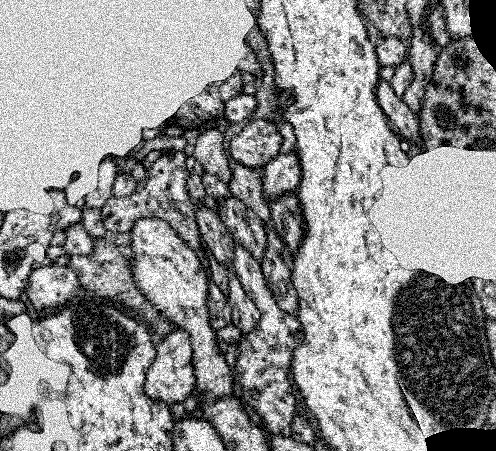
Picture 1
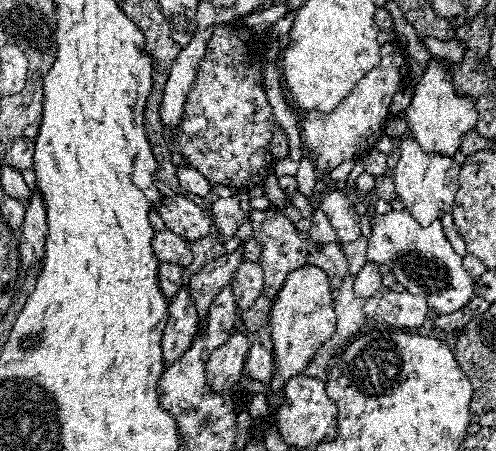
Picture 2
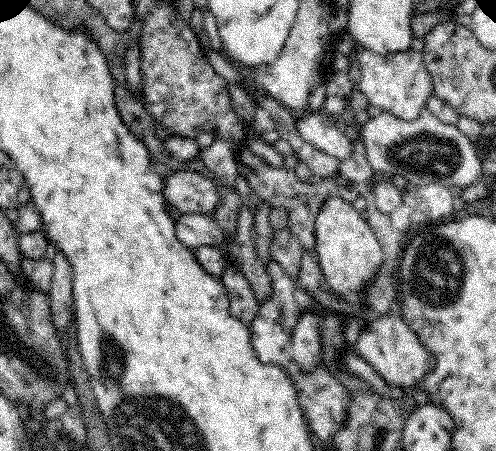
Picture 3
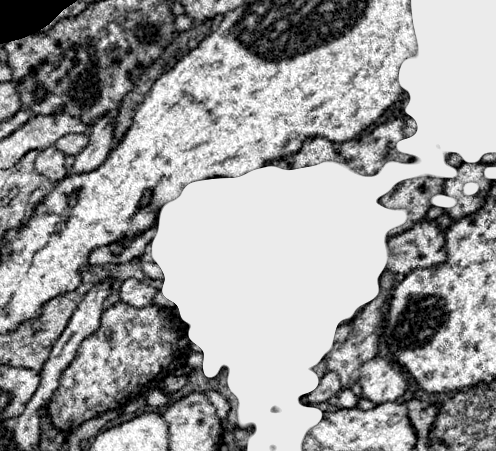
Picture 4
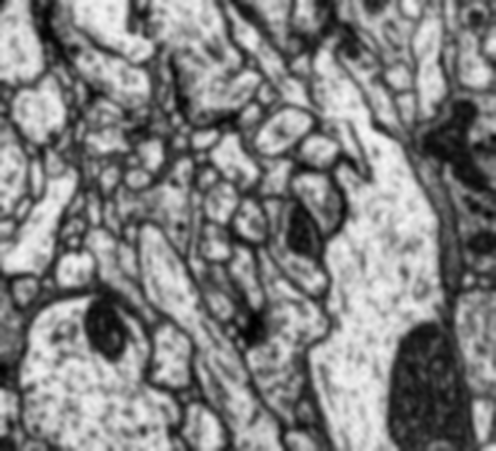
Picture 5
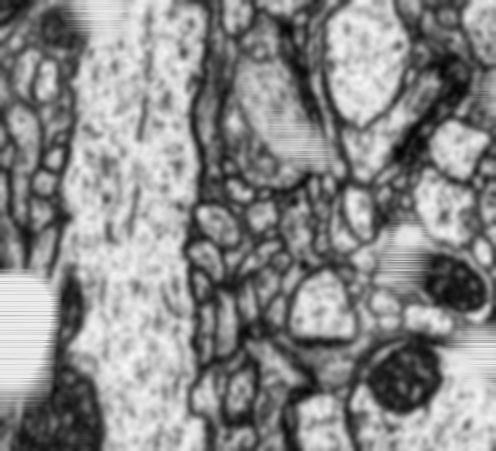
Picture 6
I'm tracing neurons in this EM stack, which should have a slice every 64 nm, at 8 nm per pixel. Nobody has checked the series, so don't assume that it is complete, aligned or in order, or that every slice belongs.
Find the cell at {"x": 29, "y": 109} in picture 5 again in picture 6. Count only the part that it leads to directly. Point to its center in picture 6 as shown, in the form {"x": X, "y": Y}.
{"x": 446, "y": 213}

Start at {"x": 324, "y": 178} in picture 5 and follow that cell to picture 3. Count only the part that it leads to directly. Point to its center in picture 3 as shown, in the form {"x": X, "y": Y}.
{"x": 210, "y": 260}

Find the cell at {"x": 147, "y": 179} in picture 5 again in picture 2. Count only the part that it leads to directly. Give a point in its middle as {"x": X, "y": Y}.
{"x": 321, "y": 232}

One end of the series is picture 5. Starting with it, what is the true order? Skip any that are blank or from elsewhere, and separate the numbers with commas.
5, 4, 1, 2, 3, 6

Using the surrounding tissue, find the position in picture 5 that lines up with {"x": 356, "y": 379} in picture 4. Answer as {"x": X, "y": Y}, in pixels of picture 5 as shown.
{"x": 88, "y": 244}

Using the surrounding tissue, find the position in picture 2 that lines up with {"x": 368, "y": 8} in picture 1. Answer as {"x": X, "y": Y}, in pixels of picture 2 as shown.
{"x": 43, "y": 100}

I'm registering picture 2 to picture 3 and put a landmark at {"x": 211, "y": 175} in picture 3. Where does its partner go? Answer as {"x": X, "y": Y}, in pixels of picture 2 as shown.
{"x": 213, "y": 218}

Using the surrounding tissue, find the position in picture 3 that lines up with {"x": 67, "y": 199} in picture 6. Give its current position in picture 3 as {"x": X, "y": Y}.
{"x": 59, "y": 251}

